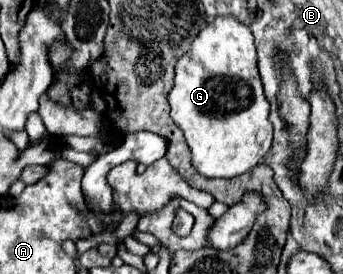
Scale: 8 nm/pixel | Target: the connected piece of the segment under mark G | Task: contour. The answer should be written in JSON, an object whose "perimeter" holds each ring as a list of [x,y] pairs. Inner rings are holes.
{"perimeter":[[[218,16],[214,18],[210,24],[206,24],[200,34],[196,36],[196,40],[192,42],[192,48],[186,52],[186,56],[182,56],[178,62],[176,62],[176,78],[174,78],[174,86],[172,90],[168,92],[168,102],[170,102],[170,116],[174,120],[174,124],[182,130],[184,138],[186,138],[186,144],[190,148],[190,154],[192,154],[192,166],[206,178],[234,178],[234,176],[240,176],[244,174],[246,170],[258,166],[262,162],[262,158],[266,156],[266,152],[270,150],[270,144],[272,144],[272,124],[268,122],[268,112],[270,112],[270,104],[266,102],[266,96],[264,96],[264,90],[262,90],[262,80],[260,80],[260,74],[258,74],[258,66],[256,66],[256,48],[254,48],[254,36],[250,34],[250,28],[240,24],[238,20],[230,18],[230,16]]]}

